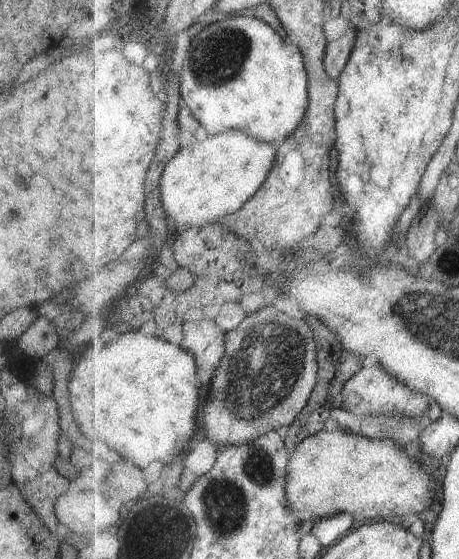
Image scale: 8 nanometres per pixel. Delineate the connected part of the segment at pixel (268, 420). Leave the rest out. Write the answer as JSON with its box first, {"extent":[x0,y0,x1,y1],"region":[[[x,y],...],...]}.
{"extent":[182,304,319,447],"region":[[[274,304],[246,316],[237,328],[226,333],[216,319],[204,318],[184,322],[182,347],[197,357],[199,367],[214,367],[210,381],[211,396],[203,411],[202,427],[219,447],[244,445],[256,441],[272,430],[284,431],[306,407],[319,378],[318,351],[312,326],[280,311]]]}

